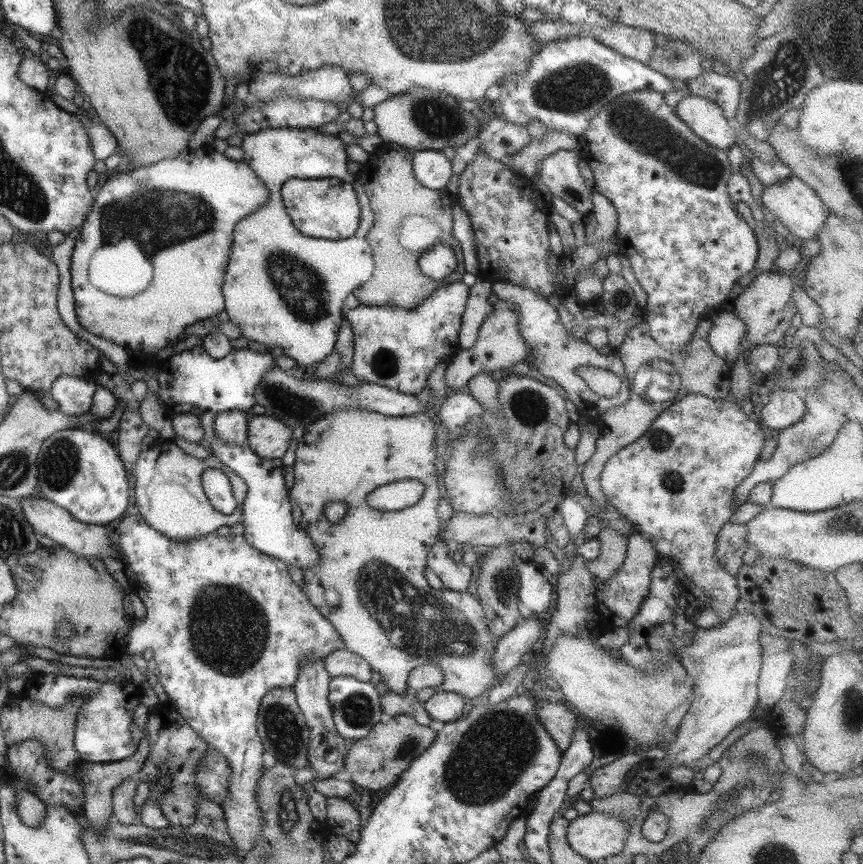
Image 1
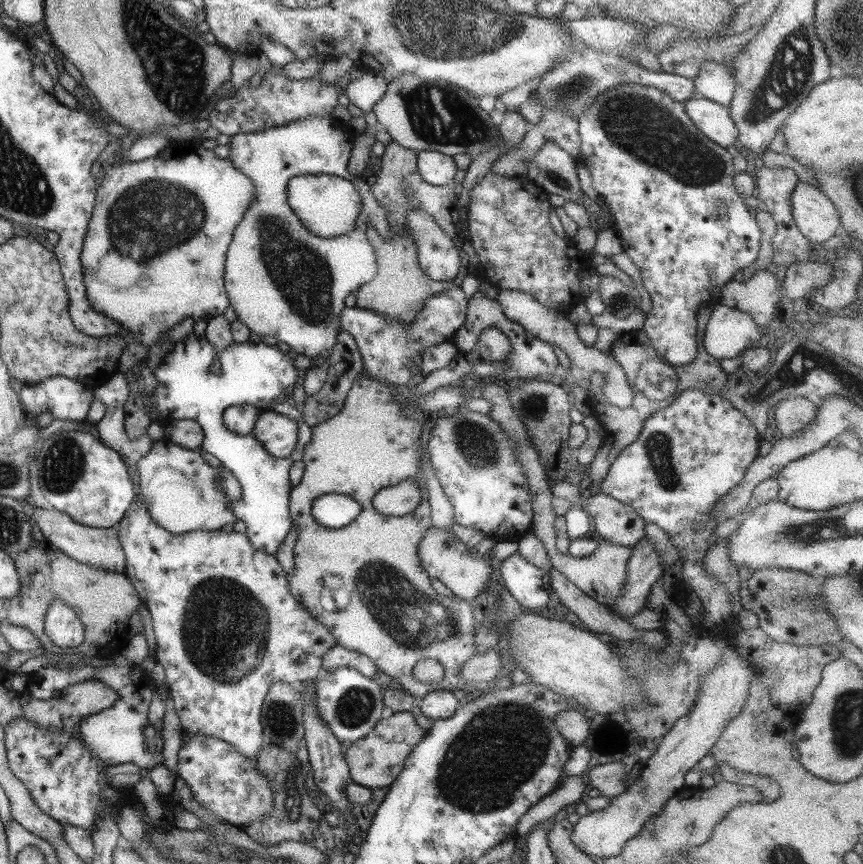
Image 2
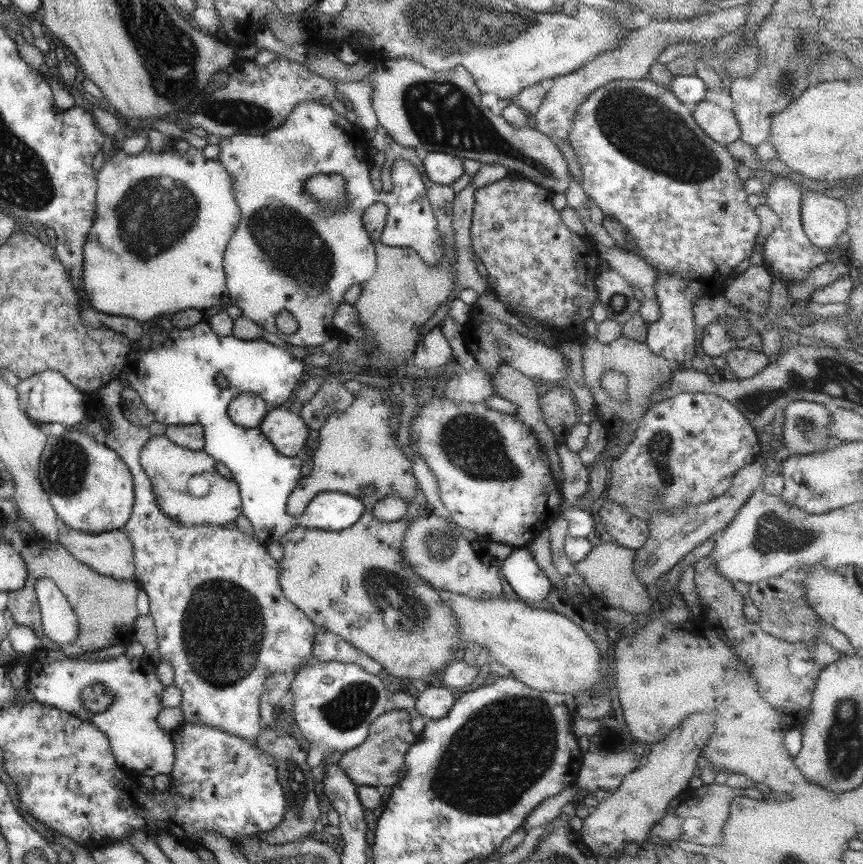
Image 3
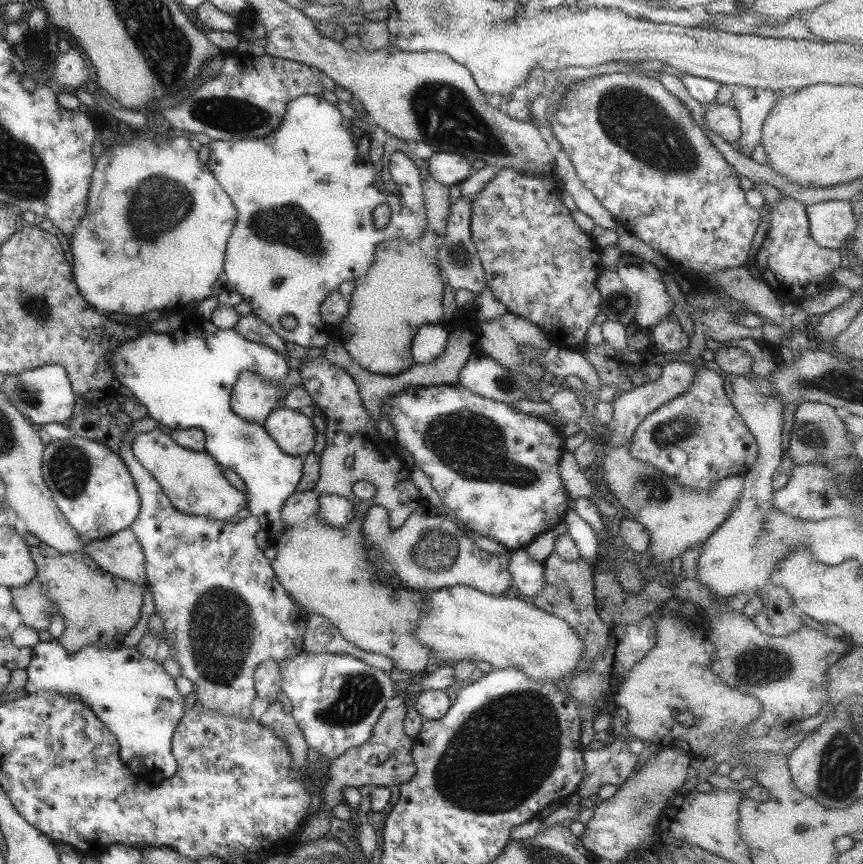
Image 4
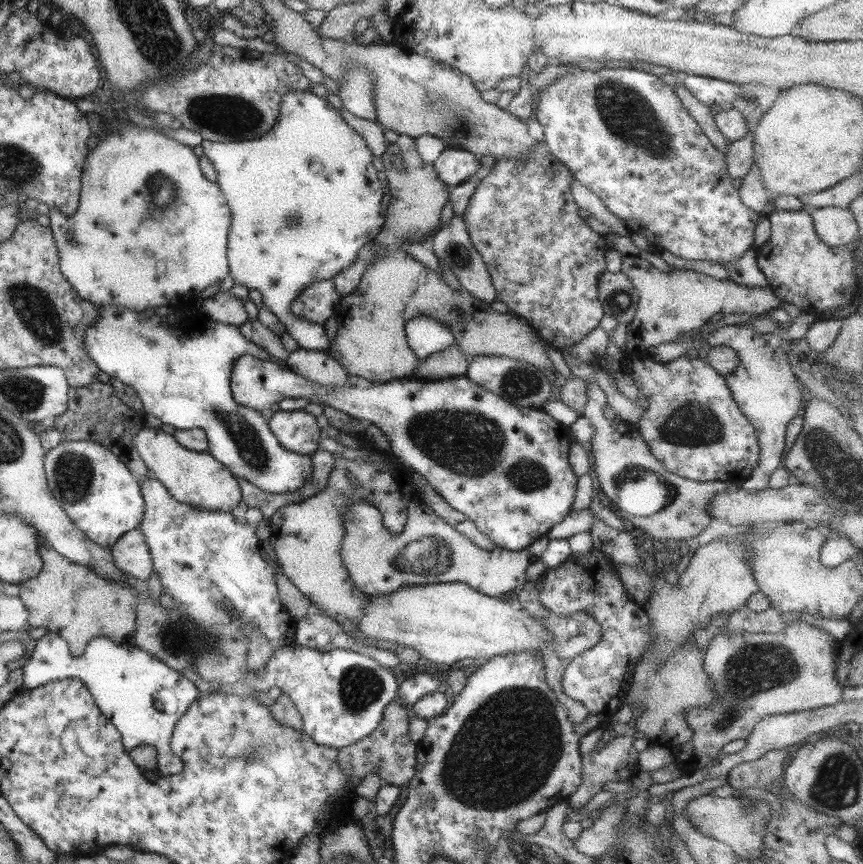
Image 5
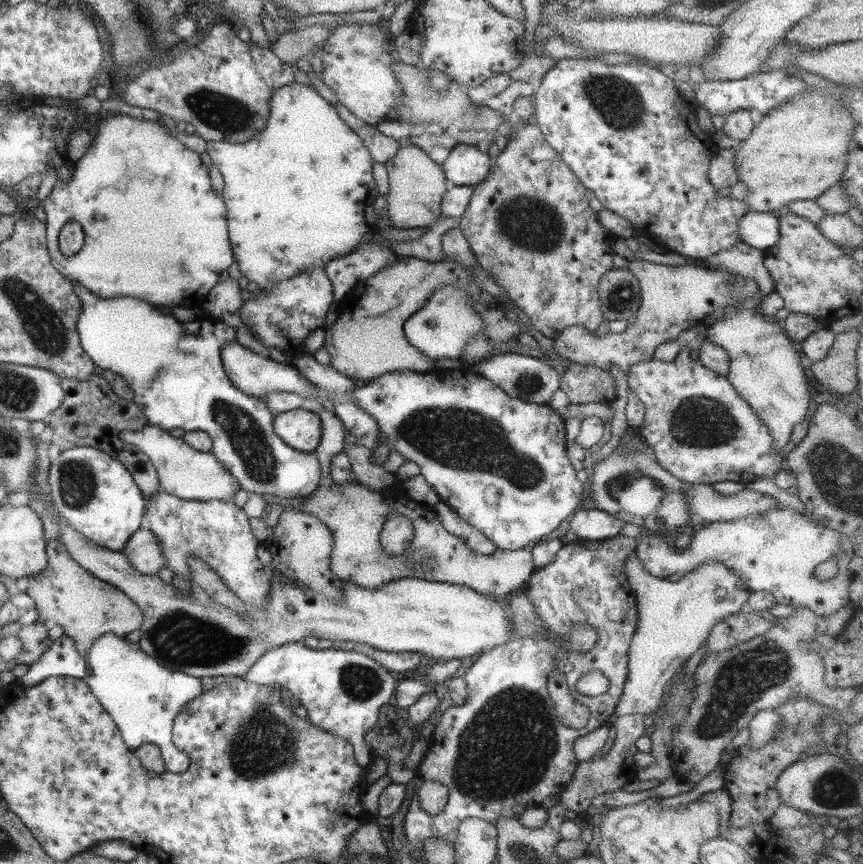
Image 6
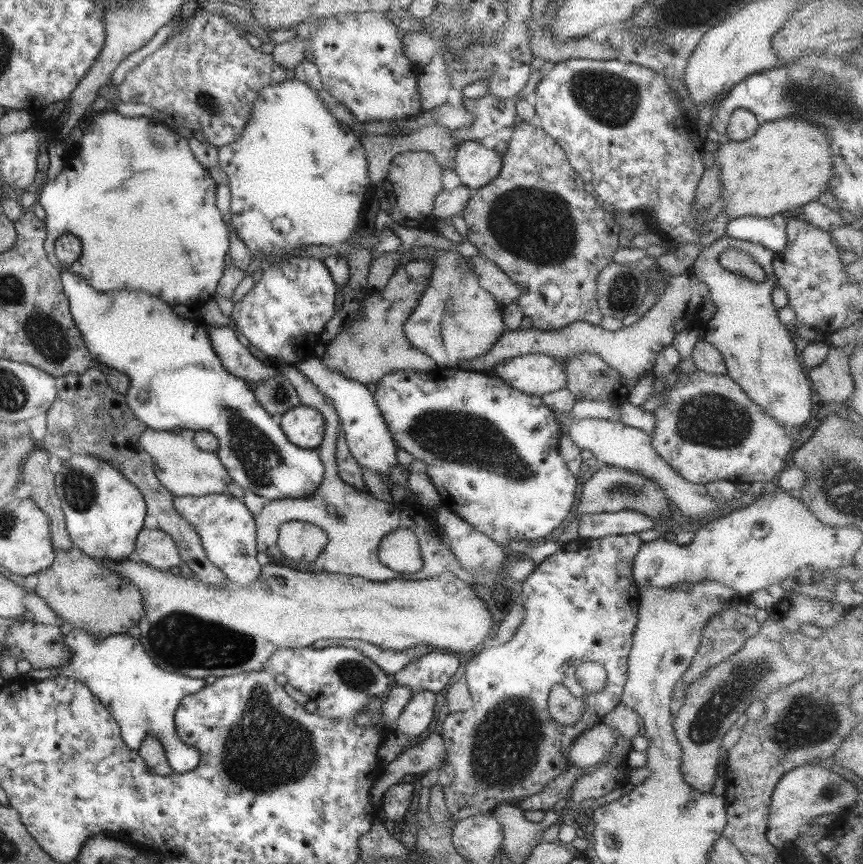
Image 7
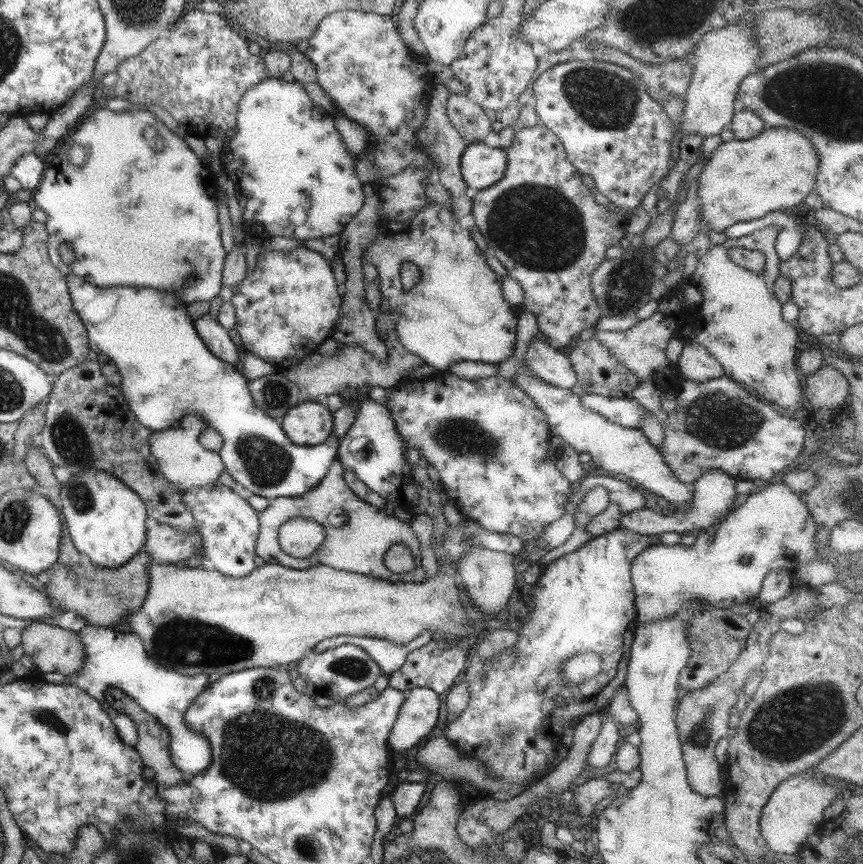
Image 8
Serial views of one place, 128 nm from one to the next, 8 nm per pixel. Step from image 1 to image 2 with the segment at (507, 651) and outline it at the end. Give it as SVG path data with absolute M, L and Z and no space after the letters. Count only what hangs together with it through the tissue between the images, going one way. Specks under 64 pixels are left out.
M498 646L482 654L476 654L462 668L461 677L468 683L492 681L500 674L502 657Z

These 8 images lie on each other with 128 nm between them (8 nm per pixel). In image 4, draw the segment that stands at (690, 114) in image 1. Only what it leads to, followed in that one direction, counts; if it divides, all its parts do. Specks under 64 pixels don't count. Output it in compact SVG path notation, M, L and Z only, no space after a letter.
M727 103L709 104L703 119L706 127L712 133L729 143L737 141L741 136L741 121L738 111L734 107L729 107Z

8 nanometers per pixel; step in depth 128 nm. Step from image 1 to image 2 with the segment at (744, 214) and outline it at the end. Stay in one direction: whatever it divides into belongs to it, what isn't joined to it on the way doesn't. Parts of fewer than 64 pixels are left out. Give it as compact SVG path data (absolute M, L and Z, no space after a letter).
M757 204L750 206L748 209L753 214L753 217L758 223L758 228L761 230L761 247L758 258L750 264L750 266L742 268L742 270L734 275L734 279L738 282L750 280L758 270L771 268L774 264L772 258L774 258L776 252L772 244L773 238L777 233L777 225L775 224L773 216L762 206L758 206Z

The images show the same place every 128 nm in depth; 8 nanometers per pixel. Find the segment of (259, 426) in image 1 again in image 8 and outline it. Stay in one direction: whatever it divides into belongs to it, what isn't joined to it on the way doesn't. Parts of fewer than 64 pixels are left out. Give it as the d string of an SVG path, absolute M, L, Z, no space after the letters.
M306 400L292 407L283 418L281 425L286 436L298 446L322 444L333 434L332 413L324 401Z

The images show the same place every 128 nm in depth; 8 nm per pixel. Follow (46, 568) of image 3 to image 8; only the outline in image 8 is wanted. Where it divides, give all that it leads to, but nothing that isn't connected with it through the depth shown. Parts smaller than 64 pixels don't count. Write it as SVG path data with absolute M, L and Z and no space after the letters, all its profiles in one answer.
M145 550L116 568L98 566L85 556L80 563L72 566L60 565L56 561L45 570L48 582L44 589L48 592L48 599L60 612L76 611L87 625L108 628L126 622L126 614L142 609L149 589L147 568L150 562L152 560Z

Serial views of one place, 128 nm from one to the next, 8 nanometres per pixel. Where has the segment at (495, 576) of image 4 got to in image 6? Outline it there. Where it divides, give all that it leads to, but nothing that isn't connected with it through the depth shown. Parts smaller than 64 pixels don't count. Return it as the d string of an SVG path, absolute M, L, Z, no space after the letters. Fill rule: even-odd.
M306 396L306 407L321 418L321 441L312 453L319 461L322 473L318 489L304 505L295 509L316 515L332 531L335 547L331 554L331 569L337 577L368 590L380 588L383 584L400 578L419 578L428 582L467 586L486 596L502 596L508 592L515 594L525 586L536 571L531 547L513 551L497 548L486 556L471 550L460 538L447 532L442 522L439 522L436 511L430 506L402 497L386 499L362 485L334 485L330 479L330 463L334 455L342 452L345 447L345 430L336 413L326 411L322 407L323 403L324 400ZM390 511L405 514L414 526L414 540L404 552L397 555L387 553L380 543L382 526Z

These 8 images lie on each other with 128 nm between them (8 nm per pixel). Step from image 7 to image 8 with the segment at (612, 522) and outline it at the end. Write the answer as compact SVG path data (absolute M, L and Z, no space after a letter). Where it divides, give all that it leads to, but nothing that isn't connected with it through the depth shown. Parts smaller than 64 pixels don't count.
M706 471L700 479L693 483L694 499L690 509L677 511L674 515L660 515L646 507L621 516L620 529L630 530L638 536L659 536L664 533L678 533L681 536L699 533L712 525L718 524L727 517L730 510L734 511L741 501L736 492L736 480L721 471Z

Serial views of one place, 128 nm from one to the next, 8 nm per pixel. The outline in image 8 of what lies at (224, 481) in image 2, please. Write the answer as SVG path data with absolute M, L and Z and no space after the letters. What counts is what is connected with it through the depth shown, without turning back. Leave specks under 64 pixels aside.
M193 414L185 416L181 420L179 429L169 428L158 434L154 432L148 438L152 456L158 461L164 479L172 482L172 485L176 486L176 489L182 494L192 489L219 485L218 477L225 469L220 455L217 452L206 450L199 441L199 434L206 428L208 426L205 424L205 420Z

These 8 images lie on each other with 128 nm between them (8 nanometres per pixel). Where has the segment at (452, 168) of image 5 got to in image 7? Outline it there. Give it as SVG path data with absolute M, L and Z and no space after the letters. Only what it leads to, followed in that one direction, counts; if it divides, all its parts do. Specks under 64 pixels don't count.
M464 141L454 153L454 172L460 177L461 184L469 189L486 186L500 172L501 157L480 142Z

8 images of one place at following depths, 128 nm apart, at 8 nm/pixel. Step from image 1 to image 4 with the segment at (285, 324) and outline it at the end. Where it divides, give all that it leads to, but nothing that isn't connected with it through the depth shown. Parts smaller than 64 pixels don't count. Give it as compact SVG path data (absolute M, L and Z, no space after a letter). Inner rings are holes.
M304 94L288 103L280 127L268 136L234 142L212 139L206 144L211 152L207 166L238 210L224 260L227 290L238 292L242 300L252 308L251 312L269 324L287 342L304 348L326 346L333 336L330 333L331 327L323 319L321 306L329 292L340 289L341 284L349 280L355 282L364 276L372 267L376 247L381 242L415 242L425 232L427 210L419 168L404 153L391 154L389 171L398 192L395 199L390 198L374 186L370 143L371 137L354 126L351 120L344 118L336 104L326 101L322 95ZM382 203L391 208L391 217L383 229L376 229L372 223L372 211ZM282 316L296 318L298 324L292 331L282 326Z

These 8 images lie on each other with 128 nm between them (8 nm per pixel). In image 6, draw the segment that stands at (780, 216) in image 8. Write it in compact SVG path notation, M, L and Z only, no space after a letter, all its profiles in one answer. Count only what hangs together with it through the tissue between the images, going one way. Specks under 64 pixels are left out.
M748 211L739 222L741 242L766 250L773 247L780 238L779 220L777 213Z

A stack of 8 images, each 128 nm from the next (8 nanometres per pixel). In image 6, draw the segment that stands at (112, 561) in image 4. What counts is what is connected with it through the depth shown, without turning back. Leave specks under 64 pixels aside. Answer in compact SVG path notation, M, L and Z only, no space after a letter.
M136 530L121 552L142 574L156 575L165 566L160 541L150 530Z

